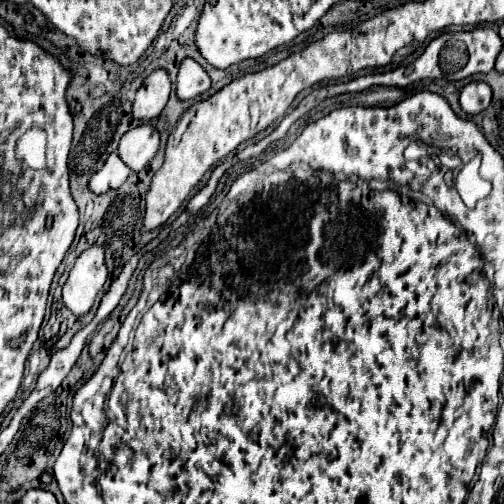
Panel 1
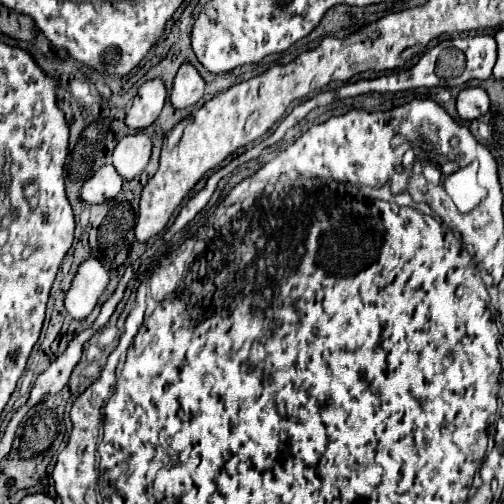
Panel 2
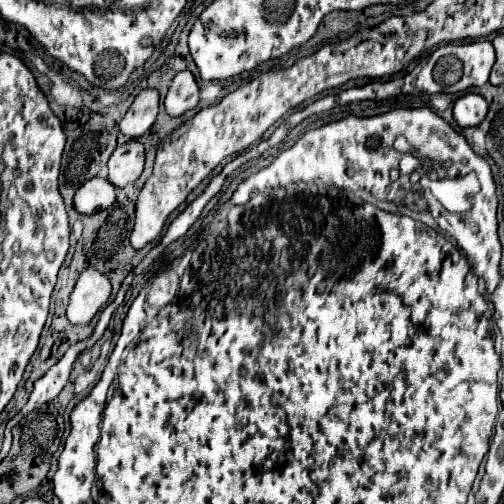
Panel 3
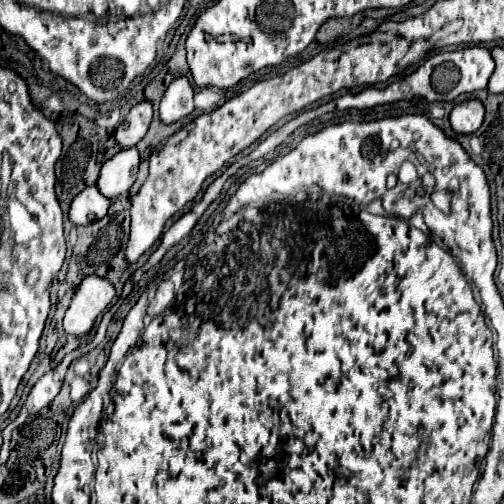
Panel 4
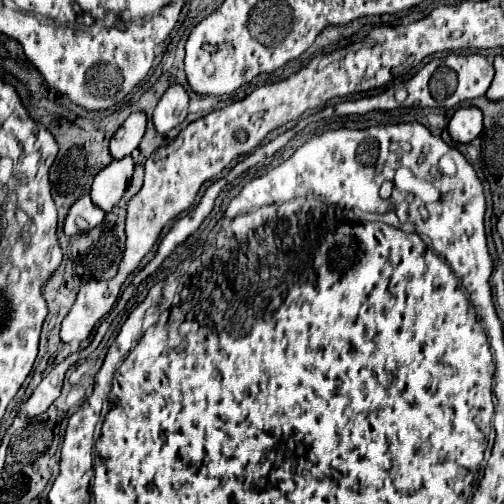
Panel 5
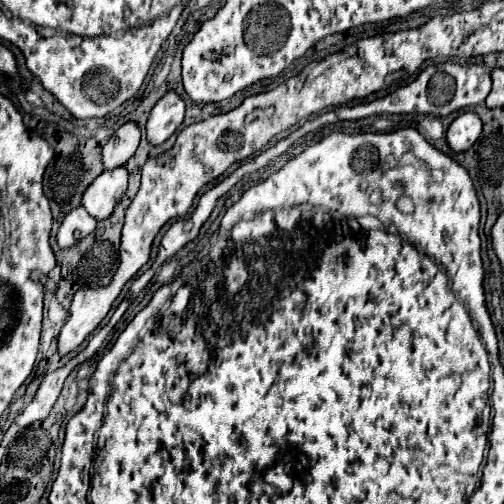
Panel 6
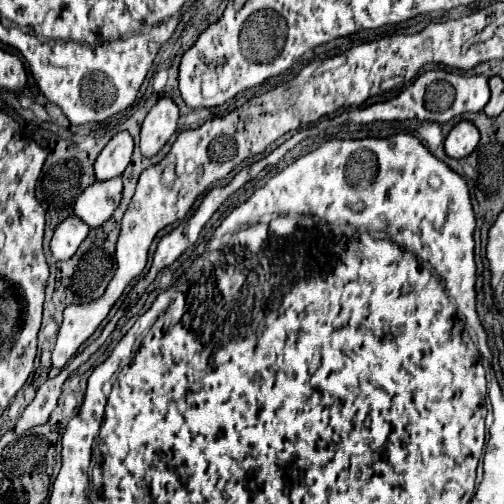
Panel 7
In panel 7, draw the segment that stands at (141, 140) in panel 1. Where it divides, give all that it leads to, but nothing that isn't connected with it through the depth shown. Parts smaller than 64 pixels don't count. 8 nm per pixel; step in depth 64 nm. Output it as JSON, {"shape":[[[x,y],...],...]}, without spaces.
{"shape":[[[114,176],[110,180],[96,180],[76,200],[74,214],[82,216],[90,228],[98,228],[112,216],[112,212],[120,204],[122,190],[122,176]]]}

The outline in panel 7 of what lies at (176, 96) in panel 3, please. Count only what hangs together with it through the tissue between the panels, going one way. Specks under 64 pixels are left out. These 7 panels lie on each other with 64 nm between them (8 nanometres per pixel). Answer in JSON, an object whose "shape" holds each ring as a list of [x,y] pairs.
{"shape":[[[160,98],[154,108],[148,112],[142,132],[140,132],[140,150],[142,156],[154,156],[166,140],[176,132],[180,120],[180,108],[174,104],[172,98]]]}

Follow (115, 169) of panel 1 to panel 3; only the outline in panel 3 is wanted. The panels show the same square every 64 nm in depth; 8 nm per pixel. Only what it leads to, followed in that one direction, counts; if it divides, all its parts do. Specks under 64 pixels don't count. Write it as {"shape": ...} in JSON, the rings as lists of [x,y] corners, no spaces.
{"shape":[[[98,174],[92,180],[84,182],[74,196],[76,210],[84,214],[104,210],[114,202],[116,202],[116,186],[104,174]]]}

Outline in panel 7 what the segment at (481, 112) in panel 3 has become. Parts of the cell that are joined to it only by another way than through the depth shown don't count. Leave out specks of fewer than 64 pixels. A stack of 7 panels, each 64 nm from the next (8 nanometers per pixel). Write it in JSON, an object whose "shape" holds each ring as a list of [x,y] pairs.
{"shape":[[[462,120],[446,136],[444,148],[450,158],[460,158],[460,156],[468,156],[468,152],[476,148],[478,140],[480,140],[478,128],[470,120]]]}

